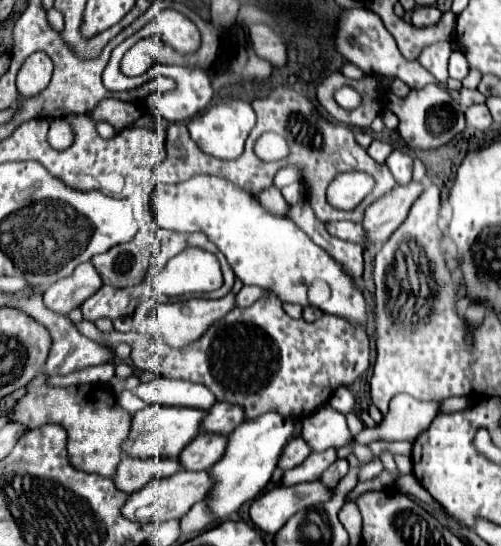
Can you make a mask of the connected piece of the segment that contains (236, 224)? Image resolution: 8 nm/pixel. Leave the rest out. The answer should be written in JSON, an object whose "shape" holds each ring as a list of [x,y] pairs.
{"shape":[[[193,176],[191,180],[175,186],[157,186],[153,210],[161,228],[177,232],[205,232],[207,238],[225,254],[235,276],[243,280],[243,284],[265,286],[283,302],[301,306],[312,306],[307,298],[307,290],[312,283],[328,284],[330,296],[316,308],[343,316],[353,324],[367,326],[367,304],[351,276],[347,276],[343,268],[327,252],[323,252],[323,248],[297,228],[293,220],[269,214],[247,192],[235,188],[235,184],[215,176]]]}

